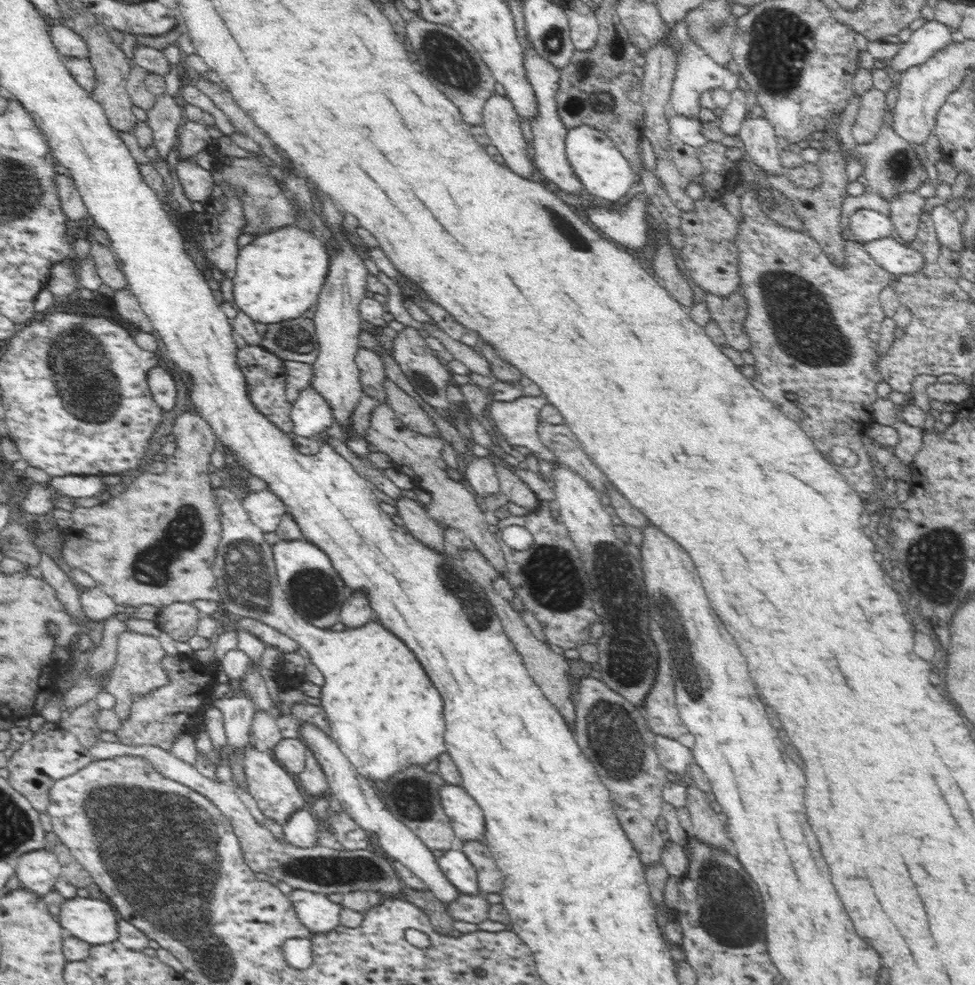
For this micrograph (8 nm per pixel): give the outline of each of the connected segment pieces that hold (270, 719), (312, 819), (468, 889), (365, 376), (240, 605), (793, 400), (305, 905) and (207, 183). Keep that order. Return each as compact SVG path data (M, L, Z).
M256 709L252 726L250 728L251 745L256 747L260 752L272 753L282 740L282 732L276 725L277 711L266 712L265 710Z
M298 809L283 824L284 838L298 847L315 847L320 830L317 817L310 810Z
M448 849L437 857L442 873L458 891L467 895L478 895L477 870L464 851Z
M359 346L355 354L355 364L359 368L359 380L364 394L386 403L387 396L383 389L386 376L380 355Z
M214 487L214 497L221 510L222 539L215 552L212 570L221 595L221 604L224 604L224 609L236 618L246 617L262 621L300 644L302 652L323 674L320 707L326 711L334 742L356 770L372 783L379 784L410 765L425 767L440 754L448 753L445 746L442 706L444 700L404 641L392 631L388 631L377 619L367 622L364 626L346 628L343 631L318 628L306 622L290 605L280 589L271 546L264 541L265 533L250 521L242 501L238 500L234 492L224 487Z
M742 182L745 188L744 194L740 197L741 212L743 220L738 222L738 236L736 236L736 247L741 254L738 260L739 272L739 290L746 297L746 305L748 305L748 314L744 320L744 328L749 335L750 352L755 358L756 377L750 380L764 396L782 404L782 412L786 412L788 416L794 416L790 420L798 422L810 437L818 440L818 448L834 448L834 445L851 445L852 441L859 441L860 433L867 429L867 426L874 423L874 417L871 414L872 404L876 402L876 384L882 380L878 370L875 370L874 362L877 362L878 355L878 330L880 330L881 322L885 317L883 310L878 302L878 295L882 288L886 288L888 284L893 283L893 274L880 267L872 257L866 252L863 244L856 240L845 241L846 264L842 266L835 265L834 262L828 261L828 257L822 250L822 247L810 235L804 234L804 231L794 232L790 227L784 227L770 219L766 213L760 209L760 201L758 201L758 189L756 185L748 182Z
M294 889L289 894L298 919L313 933L327 933L340 925L343 906L337 898Z
M194 157L180 159L174 168L184 194L192 202L211 200L212 188L216 185L209 170L198 165Z

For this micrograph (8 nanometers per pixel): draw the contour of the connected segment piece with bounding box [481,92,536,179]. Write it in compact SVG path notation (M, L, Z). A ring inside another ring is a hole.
M496 92L485 102L481 125L493 144L502 154L506 166L524 178L530 178L534 168L528 158L528 143L522 133L520 116L506 95Z

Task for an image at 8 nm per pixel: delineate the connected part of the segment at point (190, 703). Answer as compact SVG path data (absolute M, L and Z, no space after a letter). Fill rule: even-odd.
M165 655L161 661L162 670L168 674L169 682L166 686L150 692L149 695L134 696L132 700L132 708L130 708L130 717L122 720L122 726L118 730L114 730L118 742L124 745L152 745L163 748L171 752L171 748L179 733L187 734L191 729L199 729L200 726L207 721L206 711L210 704L211 688L215 685L215 674L212 667L200 666L191 656Z

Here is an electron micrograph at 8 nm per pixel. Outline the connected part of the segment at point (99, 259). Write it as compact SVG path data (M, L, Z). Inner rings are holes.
M92 235L88 237L90 242L90 256L96 267L96 273L102 279L106 286L110 286L113 290L122 290L128 286L128 281L122 270L118 269L116 255L108 247L100 245L100 243L92 240Z

